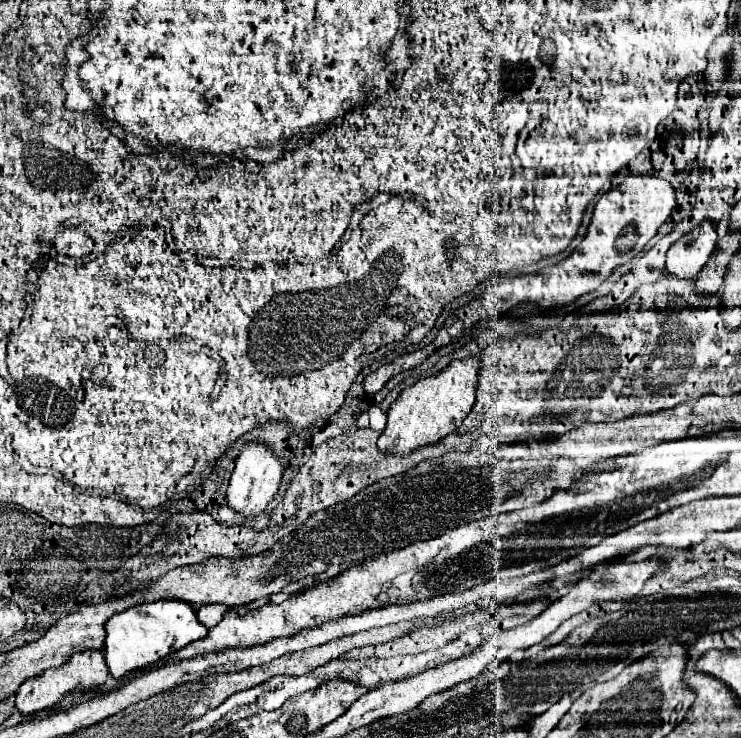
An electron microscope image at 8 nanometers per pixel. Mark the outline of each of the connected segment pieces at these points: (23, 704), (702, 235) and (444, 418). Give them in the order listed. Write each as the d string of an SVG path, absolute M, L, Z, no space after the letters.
M101 650L75 652L73 656L69 656L69 660L65 664L61 664L61 668L51 668L49 672L41 672L41 676L33 676L33 678L25 680L15 694L15 706L19 708L19 712L23 716L51 708L53 704L57 704L59 696L73 690L75 686L103 686L107 682L107 674L109 674L109 670L107 670Z
M703 220L669 248L665 270L677 274L679 278L697 276L699 270L707 264L711 252L715 250L715 244L717 244L715 222Z
M467 356L463 360L451 360L451 364L447 364L447 368L443 368L435 376L417 380L413 386L405 388L387 412L387 428L379 436L379 448L397 454L409 454L411 450L437 442L439 438L457 430L461 420L475 404L479 372L481 358Z

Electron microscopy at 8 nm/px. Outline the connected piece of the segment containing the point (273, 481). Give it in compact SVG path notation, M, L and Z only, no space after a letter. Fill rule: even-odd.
M259 440L243 444L241 452L235 460L235 470L233 470L229 488L227 488L229 506L245 516L253 516L253 514L263 512L269 506L269 502L273 500L273 496L277 494L279 484L281 484L281 476L283 476L283 462L273 452L271 446L267 446Z

